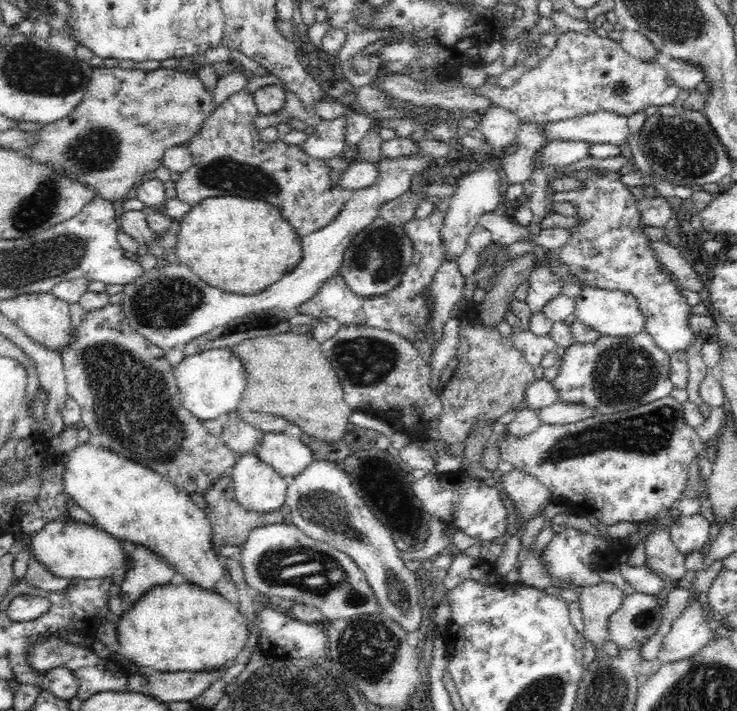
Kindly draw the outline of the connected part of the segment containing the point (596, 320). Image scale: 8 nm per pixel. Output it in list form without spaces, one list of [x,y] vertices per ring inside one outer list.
[[[584,288],[575,298],[576,322],[586,324],[604,336],[634,336],[647,331],[647,319],[641,312],[638,300],[624,292],[600,288]]]

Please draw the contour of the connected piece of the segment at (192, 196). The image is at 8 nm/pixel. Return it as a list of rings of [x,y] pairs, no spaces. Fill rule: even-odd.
[[[246,90],[238,91],[233,95],[230,95],[220,106],[216,107],[214,112],[206,118],[206,122],[202,124],[202,128],[200,128],[199,132],[186,143],[192,153],[193,163],[186,169],[186,172],[180,174],[180,179],[175,182],[175,190],[177,193],[176,197],[190,206],[196,206],[197,204],[200,204],[202,200],[210,197],[224,195],[234,195],[242,198],[264,200],[276,206],[276,208],[280,210],[280,213],[286,217],[286,220],[290,221],[290,224],[292,224],[292,227],[294,227],[294,230],[296,230],[296,233],[298,233],[301,238],[309,236],[311,232],[316,232],[318,229],[324,228],[324,226],[330,224],[330,222],[338,216],[338,212],[342,210],[342,206],[344,206],[344,202],[346,202],[348,195],[344,189],[340,188],[340,185],[338,185],[336,181],[330,178],[331,168],[326,165],[324,159],[318,159],[310,155],[306,155],[306,151],[302,149],[302,145],[288,145],[282,141],[282,138],[279,138],[274,142],[262,141],[262,138],[260,138],[260,129],[253,127],[252,125],[254,118],[258,118],[258,115],[258,107],[256,107],[253,95],[247,93]]]

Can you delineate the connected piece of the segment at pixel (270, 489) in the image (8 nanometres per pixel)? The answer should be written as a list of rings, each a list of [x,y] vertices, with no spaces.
[[[256,453],[240,455],[230,477],[235,497],[246,510],[270,512],[285,504],[289,478],[262,462]]]

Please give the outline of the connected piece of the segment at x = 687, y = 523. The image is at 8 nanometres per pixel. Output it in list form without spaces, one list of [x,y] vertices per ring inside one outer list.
[[[701,513],[678,517],[674,526],[670,528],[672,543],[683,555],[700,550],[709,542],[708,536],[710,536],[710,524]]]

